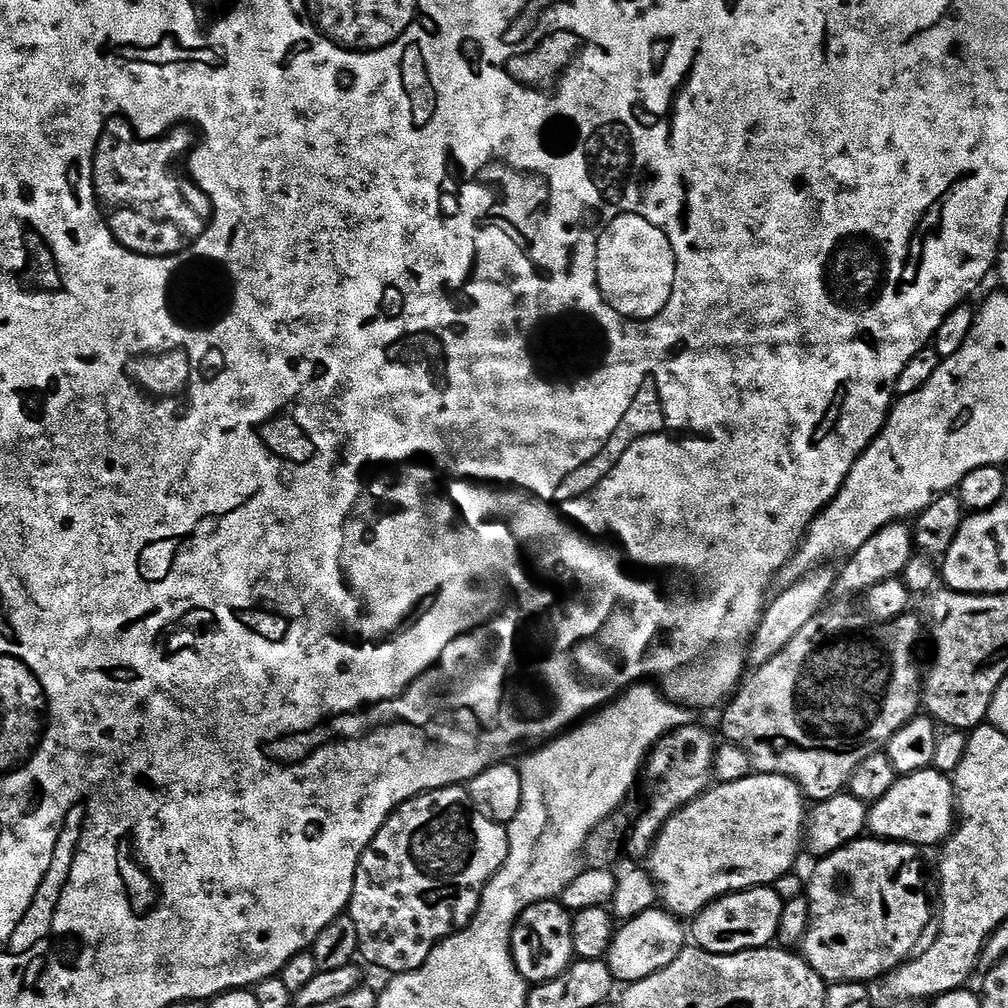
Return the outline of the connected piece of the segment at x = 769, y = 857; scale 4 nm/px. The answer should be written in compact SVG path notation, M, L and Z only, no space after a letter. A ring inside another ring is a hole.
M749 774L738 781L717 783L703 796L681 808L664 824L650 857L650 873L662 889L663 899L668 899L667 907L681 917L692 918L713 900L731 892L775 885L775 880L782 879L795 866L800 844L802 848L806 836L804 802L804 792L790 777Z

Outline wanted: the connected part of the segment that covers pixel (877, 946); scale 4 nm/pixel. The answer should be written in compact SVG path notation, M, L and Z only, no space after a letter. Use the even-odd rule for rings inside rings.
M857 838L844 848L823 857L812 876L811 923L802 939L802 955L811 964L813 970L825 982L873 982L879 978L887 977L888 973L896 971L921 947L920 939L928 928L928 923L934 920L934 904L928 901L928 880L924 877L924 860L920 857L921 849L915 844L904 844L901 840L881 840L879 838Z

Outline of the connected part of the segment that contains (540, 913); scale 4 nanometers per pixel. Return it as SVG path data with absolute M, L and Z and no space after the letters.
M559 899L543 900L531 904L520 915L516 929L512 931L512 957L516 969L524 976L529 985L544 984L571 968L576 956L572 937L573 913L565 908Z

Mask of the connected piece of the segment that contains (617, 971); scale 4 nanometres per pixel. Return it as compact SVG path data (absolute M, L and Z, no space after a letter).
M658 911L640 913L617 931L606 957L607 966L617 981L635 982L650 978L670 966L670 962L674 962L674 958L678 958L678 954L686 947L685 925L683 928L679 924L681 921L671 911Z

